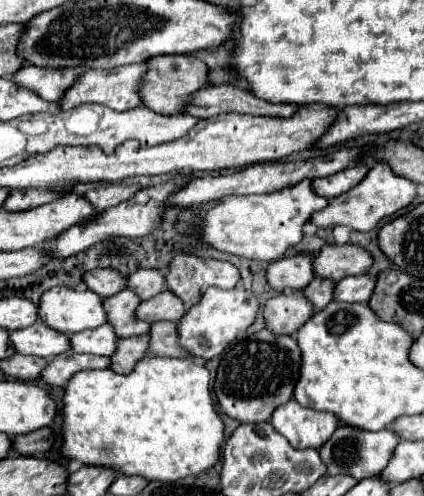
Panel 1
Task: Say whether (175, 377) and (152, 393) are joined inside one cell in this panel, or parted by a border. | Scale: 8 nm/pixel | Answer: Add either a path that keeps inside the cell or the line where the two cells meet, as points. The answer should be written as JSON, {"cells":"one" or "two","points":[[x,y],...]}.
{"cells":"one","points":[[165,387]]}

